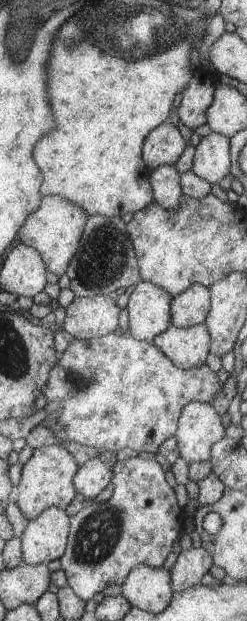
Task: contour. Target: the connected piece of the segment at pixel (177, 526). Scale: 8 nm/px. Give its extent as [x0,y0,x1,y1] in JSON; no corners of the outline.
[59,455,182,600]

